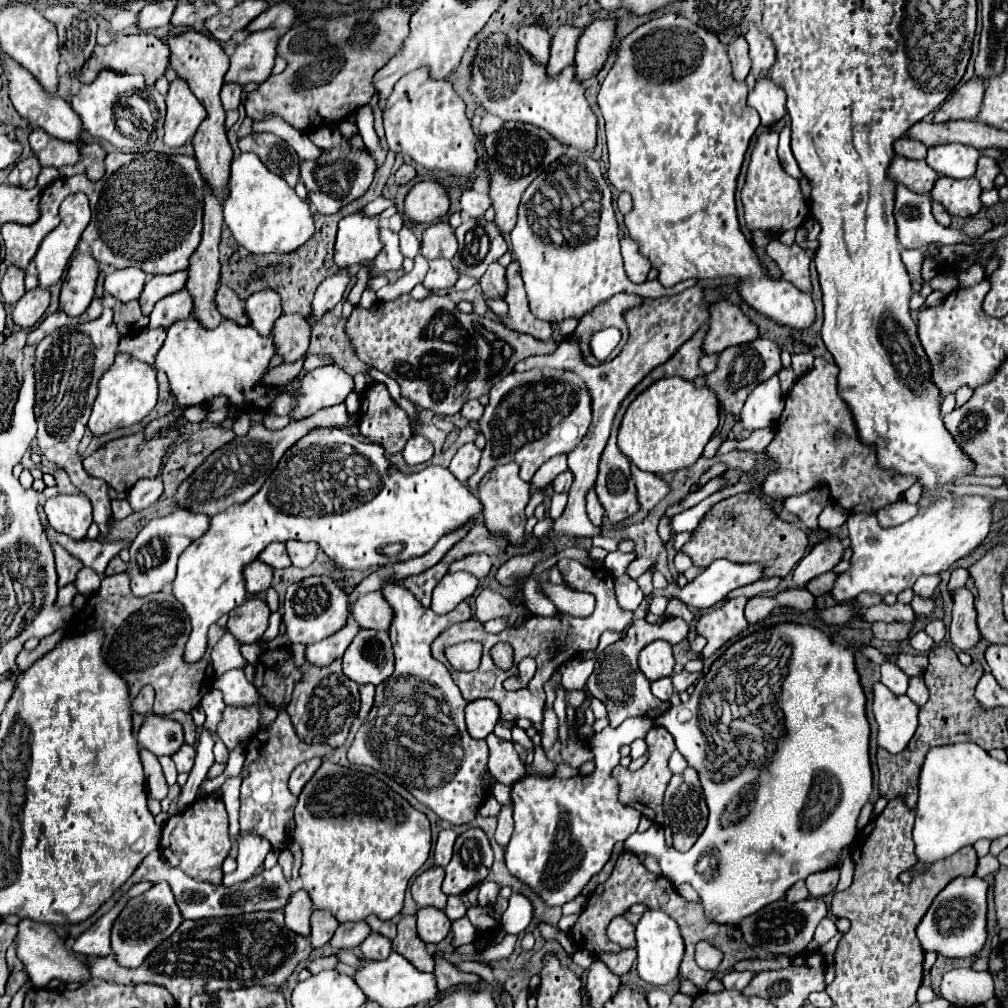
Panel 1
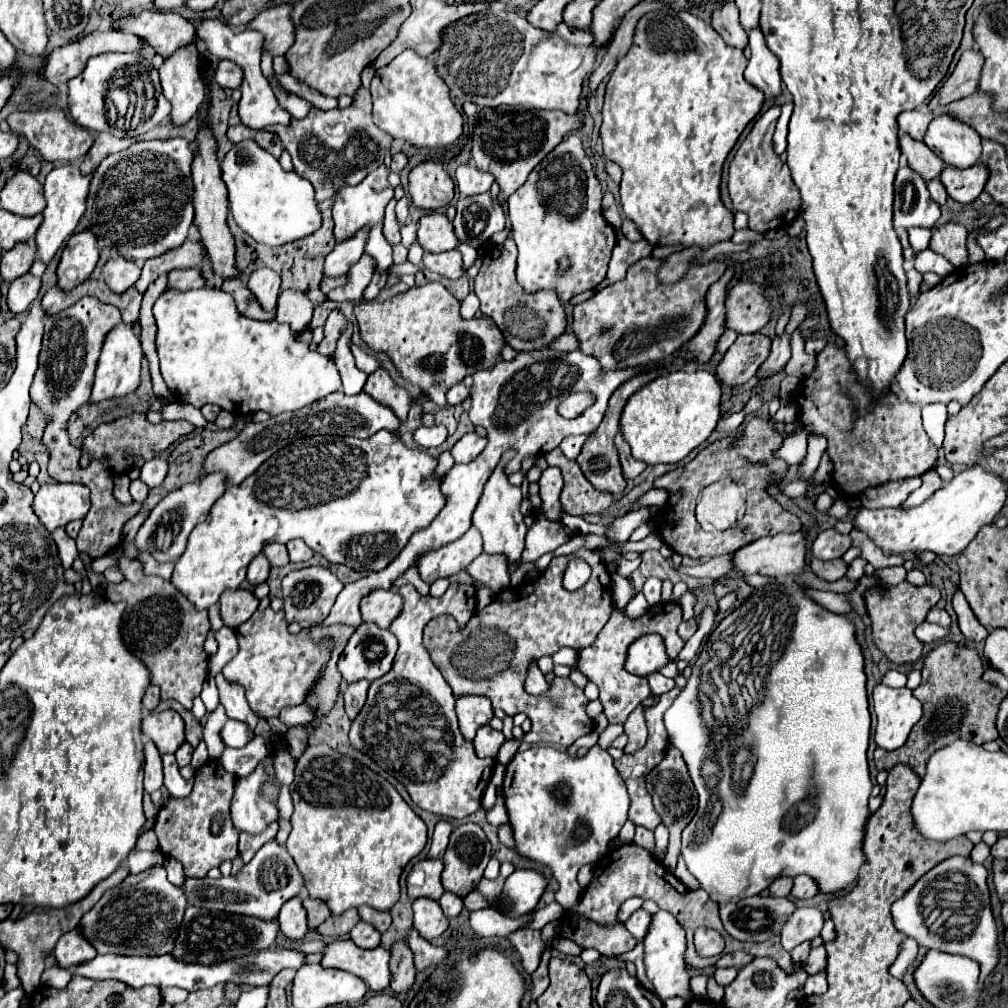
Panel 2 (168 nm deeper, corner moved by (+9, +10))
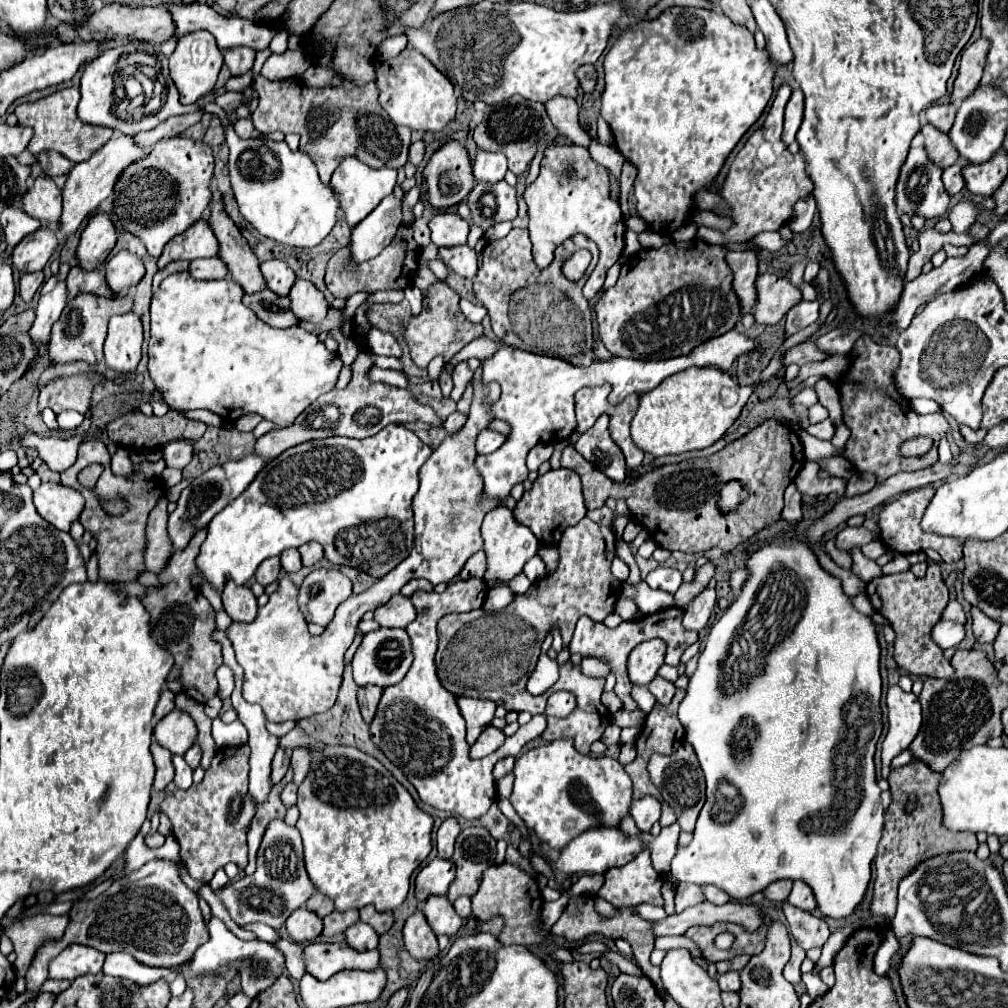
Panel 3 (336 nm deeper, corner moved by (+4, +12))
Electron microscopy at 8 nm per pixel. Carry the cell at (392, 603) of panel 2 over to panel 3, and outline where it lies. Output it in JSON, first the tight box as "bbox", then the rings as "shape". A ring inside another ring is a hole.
{"bbox":[375,595,415,627],"shape":[[[395,595],[391,597],[393,601],[381,605],[375,609],[375,621],[381,625],[381,627],[407,627],[413,619],[415,619],[415,609],[413,609],[413,603],[411,599],[403,597],[403,595]]]}

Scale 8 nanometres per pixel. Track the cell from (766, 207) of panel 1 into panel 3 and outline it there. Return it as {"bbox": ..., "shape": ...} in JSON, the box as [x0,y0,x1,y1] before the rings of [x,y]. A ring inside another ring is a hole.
{"bbox":[697,85,813,247],"shape":[[[781,85],[773,99],[773,105],[765,123],[747,139],[747,143],[743,145],[743,149],[737,153],[735,161],[729,167],[729,173],[719,191],[719,195],[729,203],[729,211],[713,211],[713,213],[729,217],[733,225],[721,233],[709,227],[699,227],[697,231],[699,239],[711,245],[727,247],[735,243],[737,245],[749,243],[757,233],[763,233],[763,231],[779,231],[779,227],[783,227],[789,221],[793,213],[793,205],[801,197],[813,191],[813,181],[805,173],[805,157],[801,157],[799,153],[797,155],[789,153],[787,145],[781,139],[783,109],[789,97],[791,97],[791,87]],[[719,237],[723,243],[719,243]]]}

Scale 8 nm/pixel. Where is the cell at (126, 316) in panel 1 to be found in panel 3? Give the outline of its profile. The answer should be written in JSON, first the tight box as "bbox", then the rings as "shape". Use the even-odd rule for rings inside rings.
{"bbox":[67,267,113,299],"shape":[[[71,267],[67,275],[67,289],[69,289],[69,299],[77,297],[79,293],[93,293],[101,297],[113,297],[111,289],[105,283],[105,273],[101,269],[95,271],[85,271],[81,267]]]}

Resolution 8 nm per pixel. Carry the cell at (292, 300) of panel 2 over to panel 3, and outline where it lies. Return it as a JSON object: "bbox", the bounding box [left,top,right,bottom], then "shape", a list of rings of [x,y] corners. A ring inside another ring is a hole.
{"bbox":[289,279,329,323],"shape":[[[305,279],[295,281],[295,285],[293,285],[291,293],[289,293],[289,299],[291,299],[293,313],[301,321],[319,323],[327,315],[329,305],[327,305],[323,293],[311,281],[305,281]]]}

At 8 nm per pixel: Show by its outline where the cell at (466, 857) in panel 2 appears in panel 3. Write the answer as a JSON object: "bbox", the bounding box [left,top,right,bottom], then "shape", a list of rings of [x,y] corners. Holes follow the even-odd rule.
{"bbox":[447,827,495,903],"shape":[[[469,827],[459,833],[453,853],[457,877],[447,893],[451,903],[461,895],[473,897],[477,893],[483,871],[495,863],[495,843],[485,827]]]}

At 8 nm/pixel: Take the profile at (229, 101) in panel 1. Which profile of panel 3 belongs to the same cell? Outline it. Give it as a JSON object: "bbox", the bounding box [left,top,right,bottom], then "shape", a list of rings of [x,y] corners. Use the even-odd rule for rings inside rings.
{"bbox":[225,47,255,75],"shape":[[[237,47],[237,49],[225,49],[225,63],[231,69],[231,75],[243,75],[253,67],[255,61],[255,51],[253,49],[245,49],[245,47]]]}

